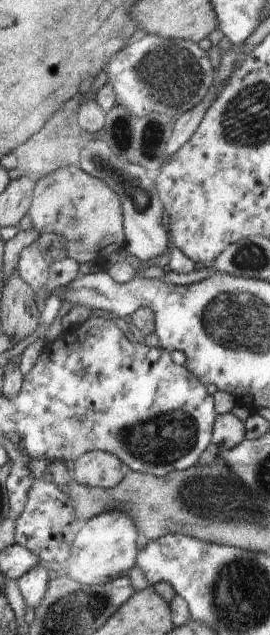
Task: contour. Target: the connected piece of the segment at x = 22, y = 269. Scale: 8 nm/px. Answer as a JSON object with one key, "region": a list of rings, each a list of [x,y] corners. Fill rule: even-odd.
{"region":[[[30,244],[20,252],[16,271],[37,292],[48,283],[50,266],[36,245]]]}

